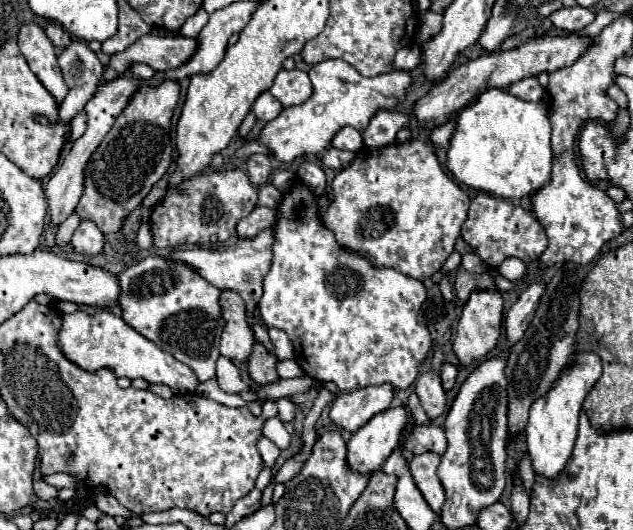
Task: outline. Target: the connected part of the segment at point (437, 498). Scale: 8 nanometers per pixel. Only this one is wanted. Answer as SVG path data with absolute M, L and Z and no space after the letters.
M426 452L414 456L412 462L408 464L418 490L422 492L422 496L436 514L440 514L440 508L446 502L446 492L442 490L442 482L438 482L438 474L436 474L438 462L440 462L438 454Z

